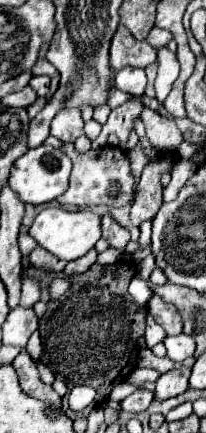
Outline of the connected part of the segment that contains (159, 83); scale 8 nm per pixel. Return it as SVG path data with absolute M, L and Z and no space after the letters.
M161 47L157 53L159 53L159 73L155 79L155 91L157 91L157 99L165 101L179 75L179 61L175 53L171 53L167 47Z

